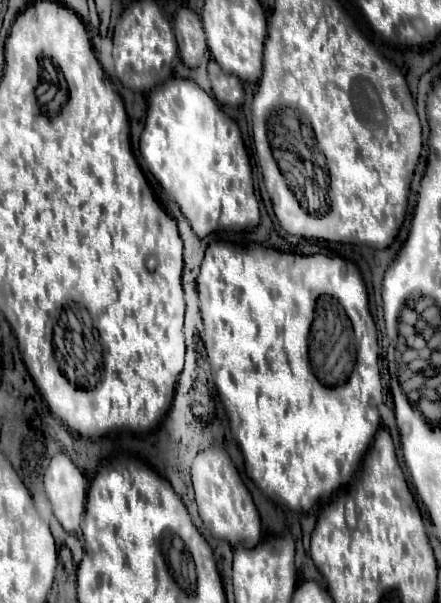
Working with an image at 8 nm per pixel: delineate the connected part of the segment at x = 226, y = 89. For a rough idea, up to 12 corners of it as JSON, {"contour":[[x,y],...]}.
{"contour":[[208,60],[214,96],[220,104],[244,104],[236,76],[224,76]]}

